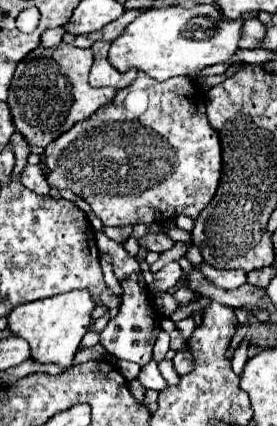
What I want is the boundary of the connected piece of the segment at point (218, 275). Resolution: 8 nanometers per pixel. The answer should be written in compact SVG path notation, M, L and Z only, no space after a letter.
M201 264L199 270L205 274L205 278L209 278L221 288L239 288L241 284L247 282L247 272L243 270L215 270L209 268L207 264Z

